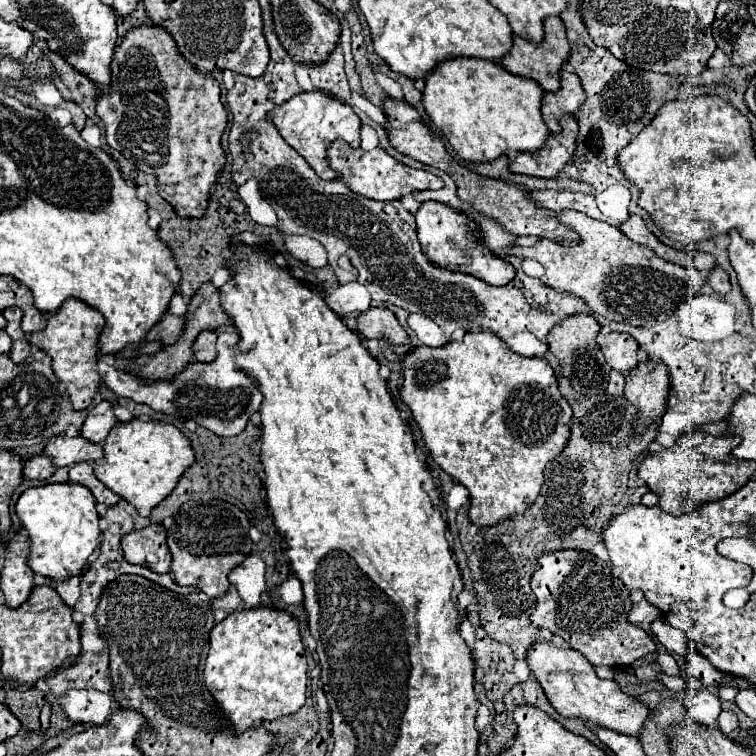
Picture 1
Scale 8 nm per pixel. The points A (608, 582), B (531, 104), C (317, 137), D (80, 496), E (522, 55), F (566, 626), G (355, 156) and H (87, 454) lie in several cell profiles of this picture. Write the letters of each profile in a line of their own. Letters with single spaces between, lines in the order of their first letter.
A F
B
C
D
E
G
H

